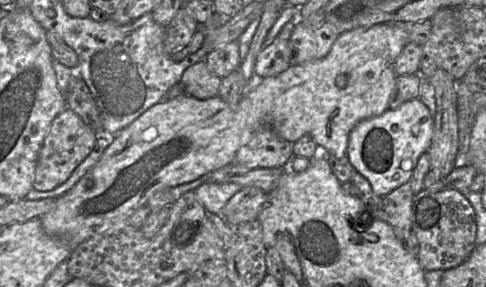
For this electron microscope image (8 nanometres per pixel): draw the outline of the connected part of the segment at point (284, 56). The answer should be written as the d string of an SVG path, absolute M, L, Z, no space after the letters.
M277 36L274 41L261 49L254 67L254 73L260 77L273 77L294 64L290 39Z

